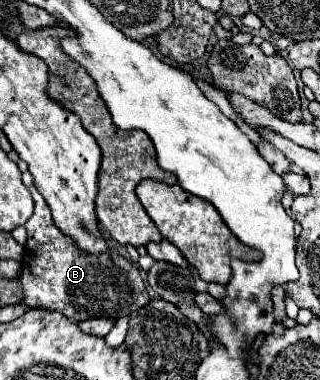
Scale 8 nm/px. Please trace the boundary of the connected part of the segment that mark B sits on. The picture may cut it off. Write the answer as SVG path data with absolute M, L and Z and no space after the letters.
M34 186L30 188L30 194L36 206L34 214L24 224L28 232L28 242L20 274L20 282L26 294L26 306L56 310L66 318L80 322L100 316L116 320L120 316L130 316L134 310L140 310L148 304L148 290L134 262L124 258L114 248L108 248L106 252L100 252L96 256L80 250L72 238L56 228L42 194Z

